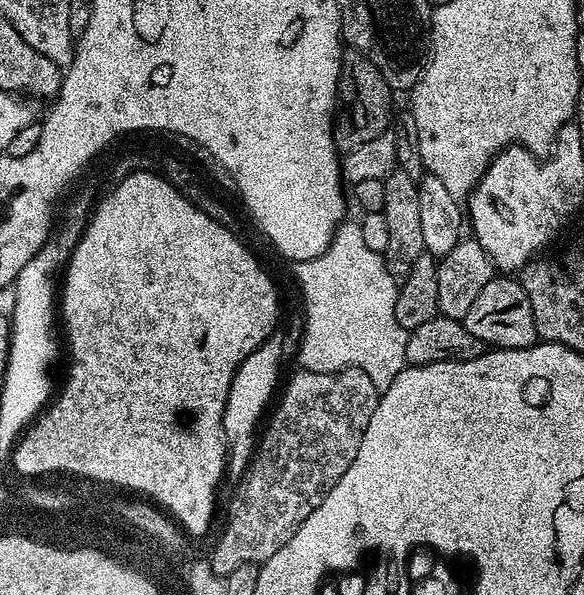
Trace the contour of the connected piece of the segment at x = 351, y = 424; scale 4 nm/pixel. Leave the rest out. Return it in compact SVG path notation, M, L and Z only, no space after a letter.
M345 368L341 372L306 372L297 370L289 380L289 385L280 393L263 431L255 444L253 459L245 476L235 485L233 501L229 504L229 521L225 524L225 533L217 540L217 549L211 556L215 574L226 577L240 564L262 565L271 558L311 518L315 506L331 494L331 486L347 474L347 466L355 462L355 454L359 454L359 446L363 442L363 434L367 430L367 422L371 422L371 414L375 414L379 389L367 378L367 374L358 368Z

